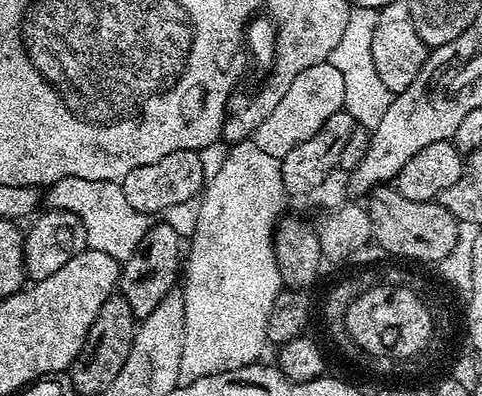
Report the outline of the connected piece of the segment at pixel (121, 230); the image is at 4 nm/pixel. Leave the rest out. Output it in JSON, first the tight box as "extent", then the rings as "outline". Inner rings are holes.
{"extent":[46,178,150,260],"outline":[[[63,178],[47,189],[46,202],[51,209],[74,212],[86,224],[89,247],[118,260],[126,260],[139,248],[150,225],[149,215],[130,208],[120,182]]]}

